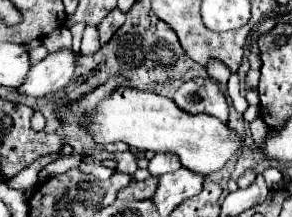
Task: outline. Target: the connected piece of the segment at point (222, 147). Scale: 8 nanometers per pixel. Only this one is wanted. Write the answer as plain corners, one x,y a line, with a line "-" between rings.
117,89
107,101
97,105
97,113
87,117
87,127
97,143
115,143
125,141
131,147
141,151
171,151
179,155
183,167
209,175
225,167
225,163
243,151
245,143
239,139
239,133
231,129
227,123
219,121
217,117
197,113
191,115
179,109
171,99
161,97
151,91
139,89

